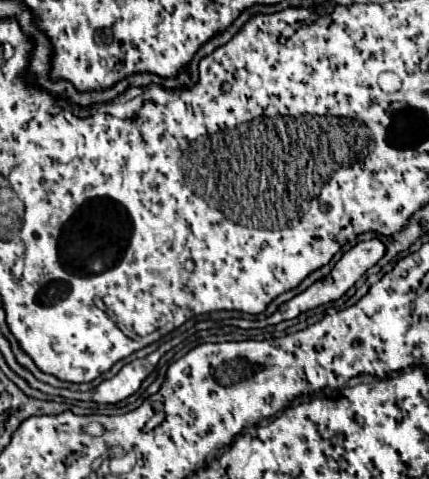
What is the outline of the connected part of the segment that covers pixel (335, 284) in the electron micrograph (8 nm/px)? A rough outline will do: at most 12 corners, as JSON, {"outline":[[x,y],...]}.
{"outline":[[379,239],[357,243],[325,279],[283,303],[265,325],[337,301],[383,257]]}

